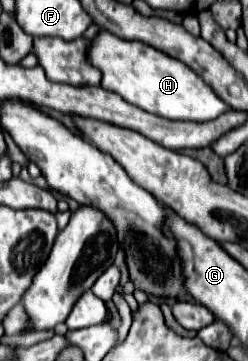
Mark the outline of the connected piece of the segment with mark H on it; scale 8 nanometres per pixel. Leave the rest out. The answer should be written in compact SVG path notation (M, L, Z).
M100 31L94 37L88 57L102 71L104 89L116 91L128 103L164 119L206 123L232 109L228 103L222 103L216 91L212 91L212 87L208 87L200 75L192 73L190 67L184 67L184 63L178 59L170 59L162 51L154 51L154 47L148 47L144 43L116 39L116 35L108 31Z

